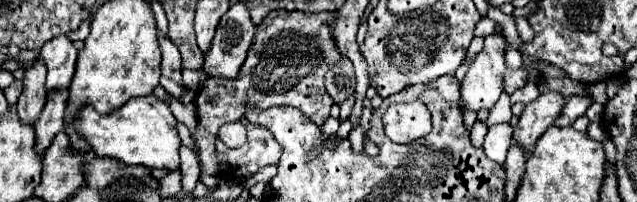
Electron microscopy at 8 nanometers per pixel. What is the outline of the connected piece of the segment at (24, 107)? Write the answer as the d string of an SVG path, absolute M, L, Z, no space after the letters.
M37 60L25 72L25 78L23 78L25 88L17 102L17 116L23 124L33 126L45 108L45 102L47 102L47 92L43 90L45 74L47 74L47 70L41 60Z

